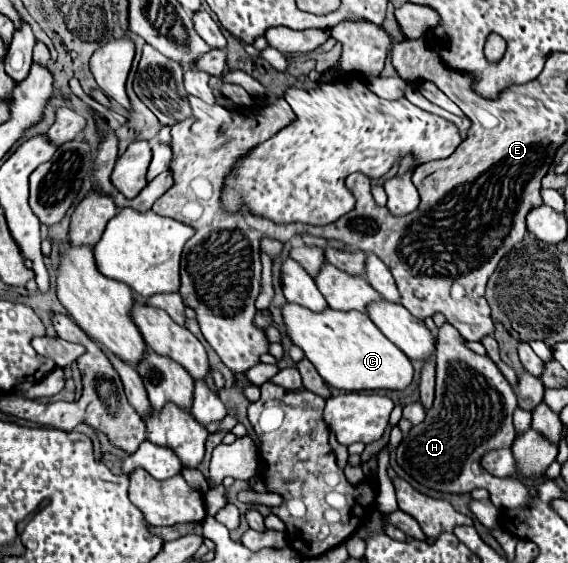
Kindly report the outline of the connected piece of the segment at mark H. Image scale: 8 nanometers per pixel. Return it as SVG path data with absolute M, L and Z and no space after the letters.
M443 323L437 331L437 391L435 391L435 403L433 409L427 413L425 421L421 425L415 425L409 435L401 441L397 459L401 467L421 485L441 491L441 493L471 493L473 489L487 489L491 493L491 503L497 509L521 509L531 503L529 487L523 485L517 477L495 477L487 473L481 467L481 457L491 449L509 449L515 441L515 429L513 429L513 413L519 407L515 391L507 383L507 379L501 375L499 367L483 355L477 355L467 347L467 341L463 335L451 325Z

